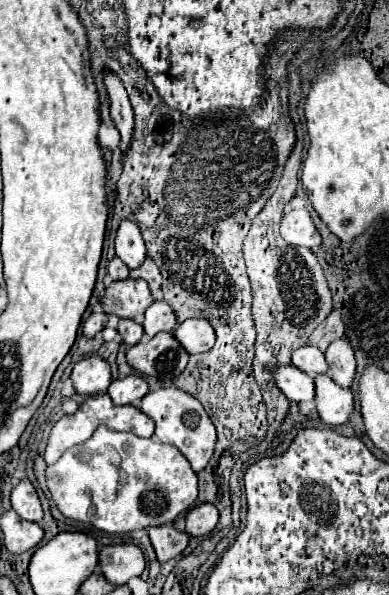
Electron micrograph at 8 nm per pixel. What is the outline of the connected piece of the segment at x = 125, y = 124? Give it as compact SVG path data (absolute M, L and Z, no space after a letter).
M104 75L104 83L108 87L108 95L110 95L110 115L114 119L114 125L122 137L120 141L120 151L126 153L130 141L132 141L132 129L134 129L134 111L130 107L126 89L122 87L120 79L112 79L112 75Z

